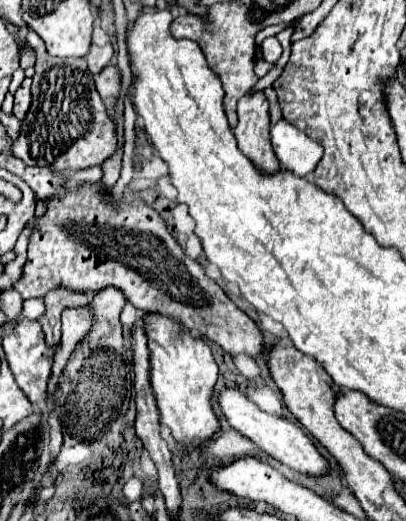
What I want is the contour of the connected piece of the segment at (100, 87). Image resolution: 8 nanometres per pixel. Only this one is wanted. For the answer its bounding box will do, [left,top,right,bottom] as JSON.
[94,66,120,98]

